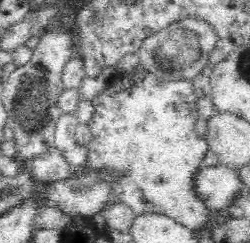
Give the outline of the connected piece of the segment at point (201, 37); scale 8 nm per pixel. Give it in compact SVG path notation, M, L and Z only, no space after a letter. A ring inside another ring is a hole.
M188 16L170 23L168 26L153 31L139 46L138 64L142 65L161 80L180 80L186 78L201 82L205 74L202 64L208 70L212 64L211 53L217 44L218 35L214 27L204 19ZM198 72L198 74L196 74Z

